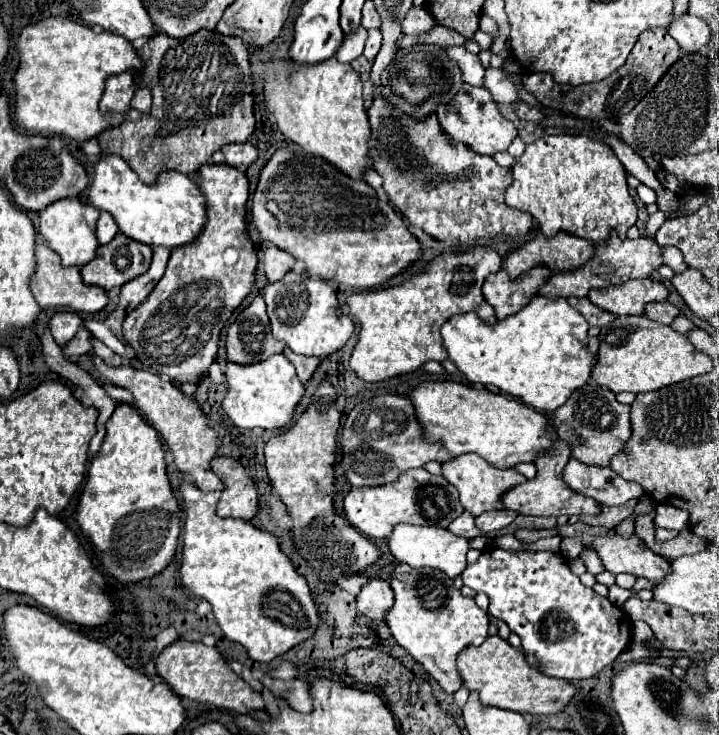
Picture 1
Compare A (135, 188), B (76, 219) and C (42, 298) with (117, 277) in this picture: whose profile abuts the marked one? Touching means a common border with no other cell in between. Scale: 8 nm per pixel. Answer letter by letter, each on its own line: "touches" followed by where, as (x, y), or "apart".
A: touches (135, 240)
B: touches (91, 258)
C: touches (88, 283)

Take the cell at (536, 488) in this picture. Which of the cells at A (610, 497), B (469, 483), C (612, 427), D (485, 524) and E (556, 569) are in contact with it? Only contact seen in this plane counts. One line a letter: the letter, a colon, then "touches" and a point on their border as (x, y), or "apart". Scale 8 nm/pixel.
A: touches (575, 490)
B: touches (508, 491)
C: touches (562, 438)
D: touches (512, 510)
E: apart

